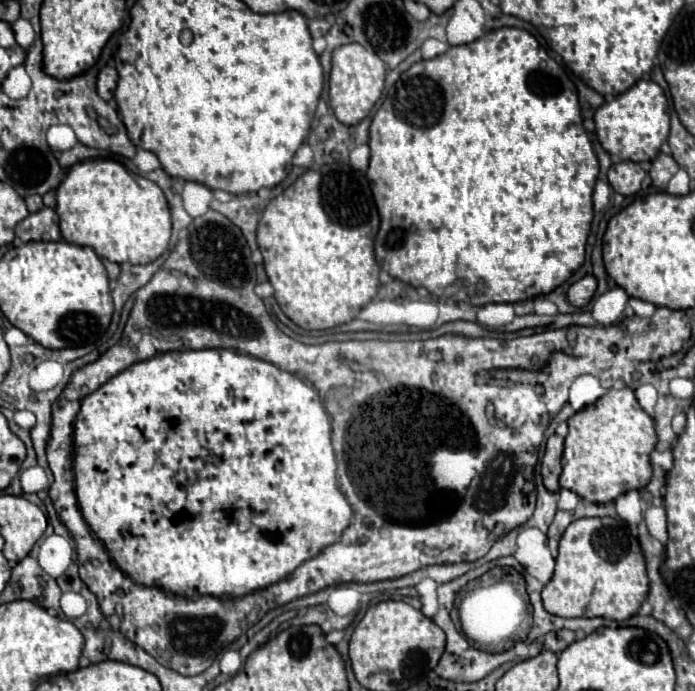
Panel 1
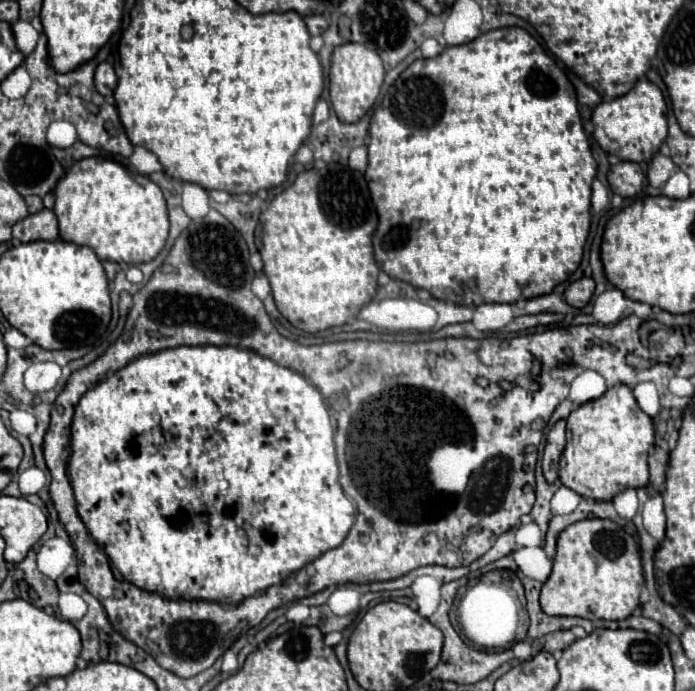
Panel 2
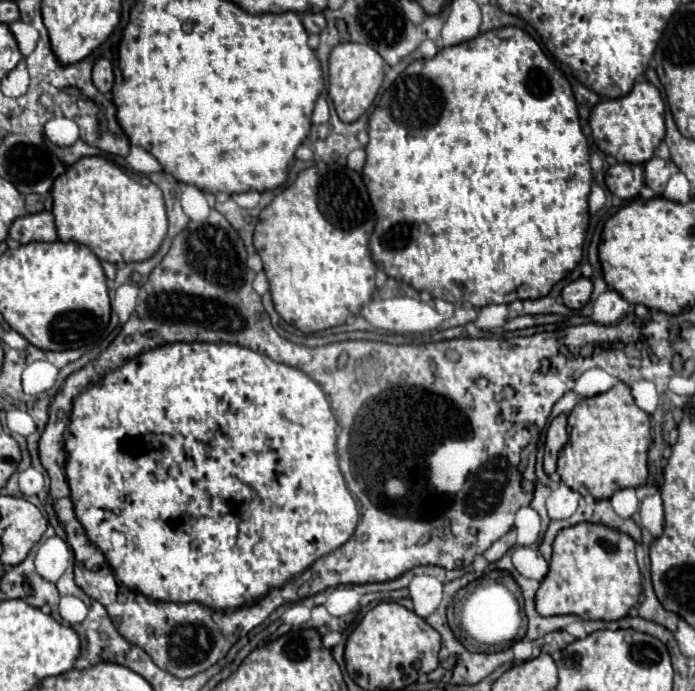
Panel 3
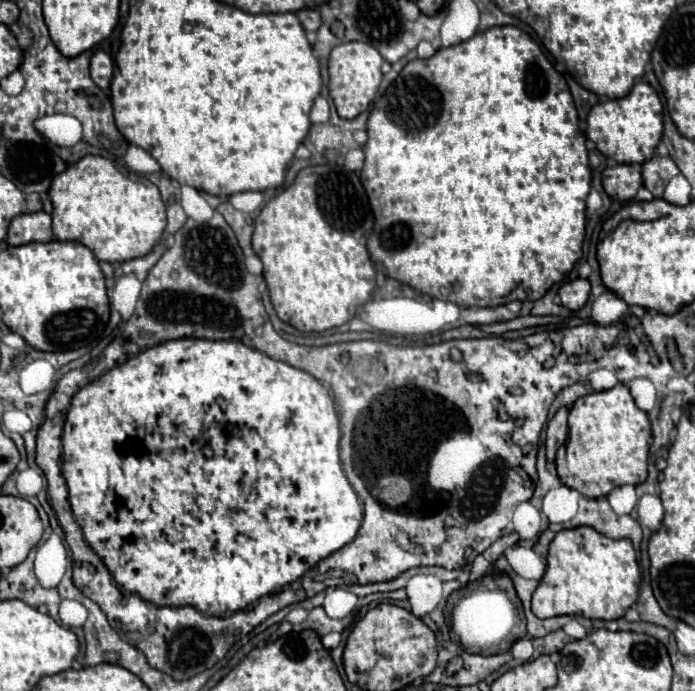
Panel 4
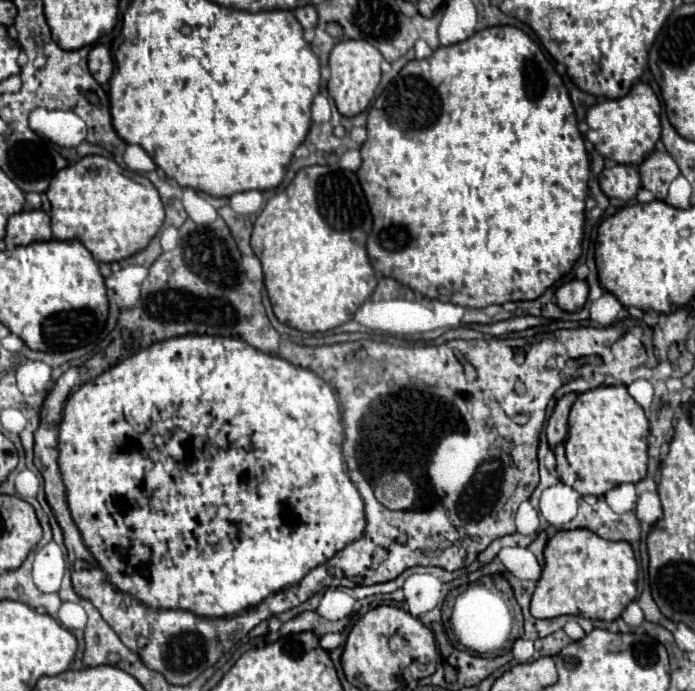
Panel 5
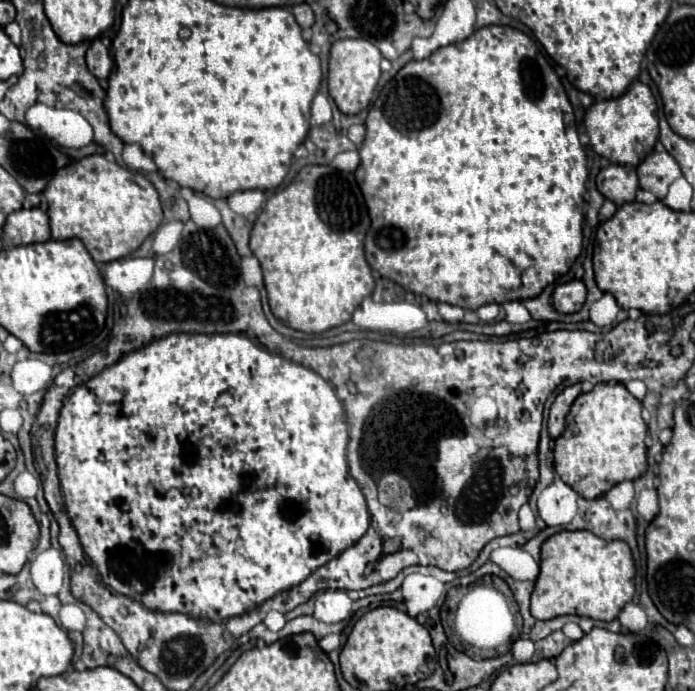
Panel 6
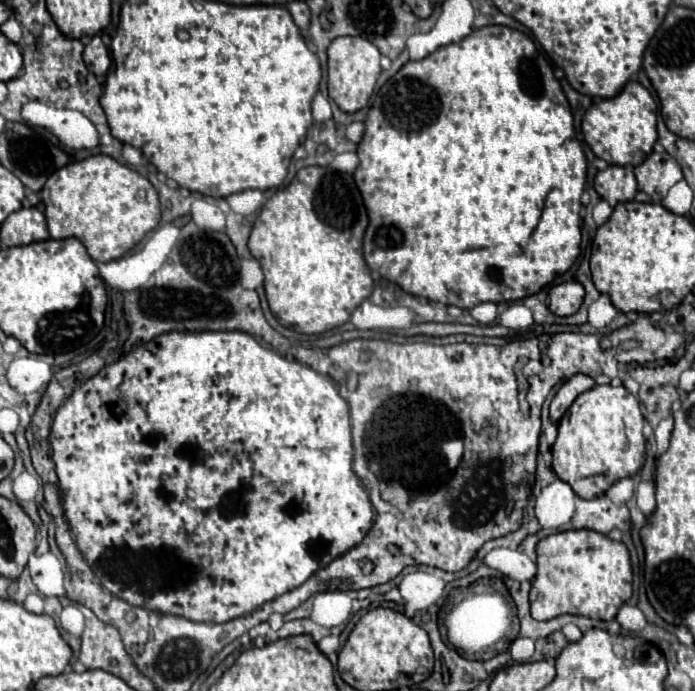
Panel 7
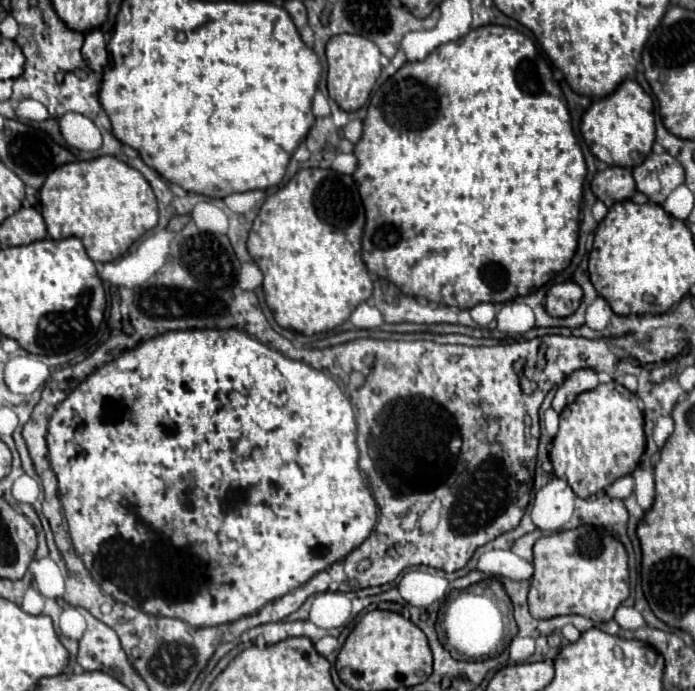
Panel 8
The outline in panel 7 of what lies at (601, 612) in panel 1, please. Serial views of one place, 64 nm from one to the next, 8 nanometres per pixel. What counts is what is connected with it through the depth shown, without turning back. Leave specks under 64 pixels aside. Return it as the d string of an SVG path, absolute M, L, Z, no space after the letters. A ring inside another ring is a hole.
M582 528L546 536L538 542L536 554L538 572L530 590L530 612L534 620L552 620L562 614L612 620L618 608L632 596L628 548L596 530Z

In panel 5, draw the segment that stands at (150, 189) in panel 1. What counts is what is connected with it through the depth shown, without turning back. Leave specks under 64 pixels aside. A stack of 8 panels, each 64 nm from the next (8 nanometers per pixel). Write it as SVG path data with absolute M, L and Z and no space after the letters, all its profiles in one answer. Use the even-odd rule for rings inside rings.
M84 156L76 164L62 168L52 178L46 196L52 204L50 218L52 218L54 238L56 240L78 238L92 252L96 262L116 262L140 252L164 222L164 206L152 182L146 176L136 178L132 172L120 168L112 158L106 156Z

